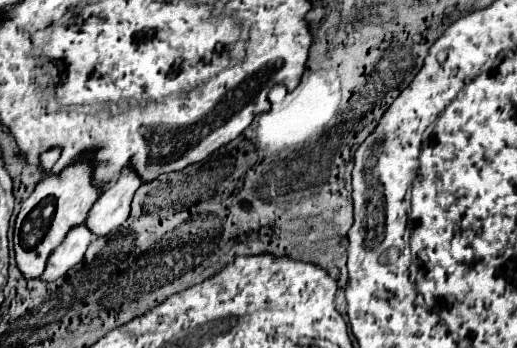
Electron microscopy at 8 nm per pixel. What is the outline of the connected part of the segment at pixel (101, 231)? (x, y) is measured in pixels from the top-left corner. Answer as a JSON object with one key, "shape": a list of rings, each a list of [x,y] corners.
{"shape":[[[122,170],[122,178],[118,178],[118,182],[96,200],[86,220],[96,236],[108,234],[128,218],[132,196],[140,184],[142,182],[138,182],[130,170]]]}

